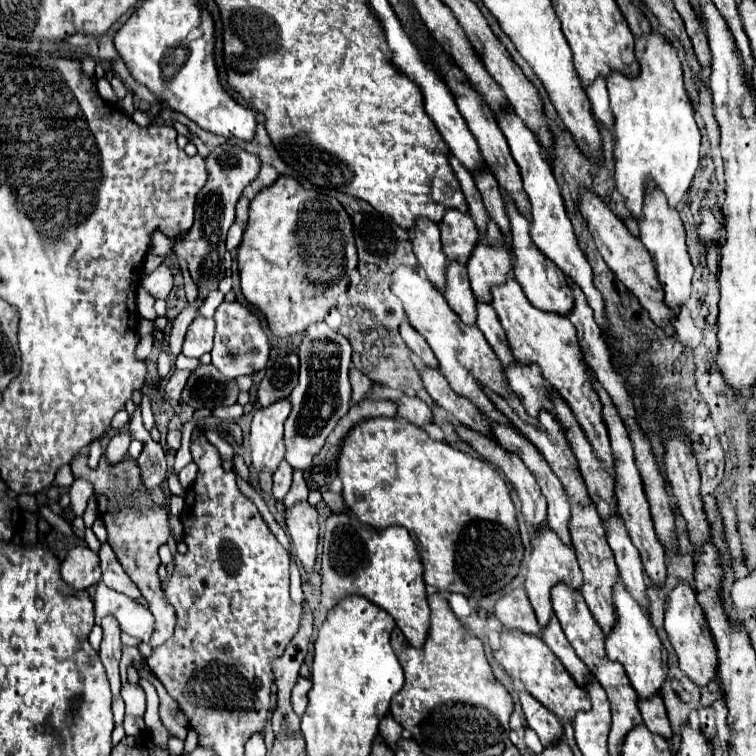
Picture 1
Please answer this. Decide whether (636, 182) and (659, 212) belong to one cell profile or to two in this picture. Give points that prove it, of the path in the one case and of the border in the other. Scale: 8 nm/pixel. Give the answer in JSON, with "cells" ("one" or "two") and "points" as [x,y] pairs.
{"cells":"two","points":[[637,219],[639,219],[639,217],[643,213],[643,201],[645,201],[646,192],[649,189]]}

